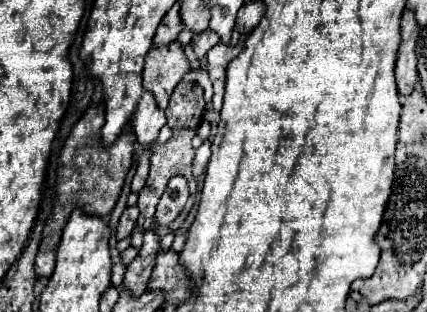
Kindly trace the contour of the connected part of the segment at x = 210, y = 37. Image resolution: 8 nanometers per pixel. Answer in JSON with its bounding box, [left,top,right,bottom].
[192,31,220,61]

